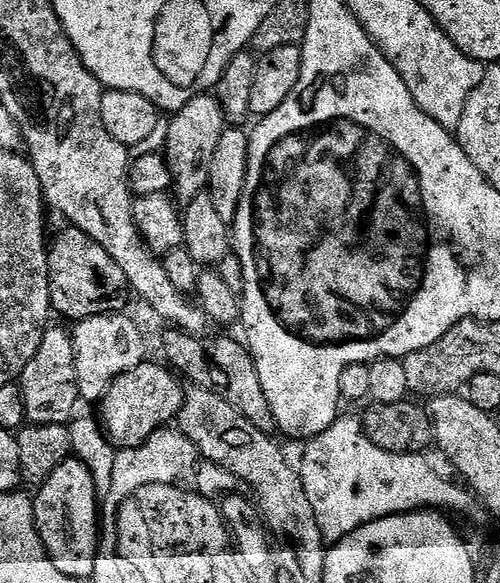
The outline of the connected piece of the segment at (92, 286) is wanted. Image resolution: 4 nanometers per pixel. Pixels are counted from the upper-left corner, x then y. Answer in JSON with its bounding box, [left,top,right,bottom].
[48,225,130,321]

